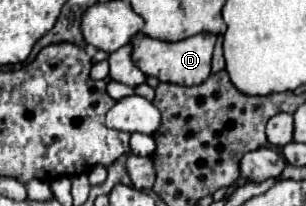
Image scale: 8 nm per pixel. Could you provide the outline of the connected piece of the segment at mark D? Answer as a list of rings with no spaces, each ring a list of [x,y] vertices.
[[[199,32],[179,42],[161,42],[145,34],[135,34],[131,38],[131,46],[133,46],[133,52],[131,52],[133,64],[145,76],[155,76],[161,82],[193,86],[193,84],[201,84],[211,74],[211,54],[215,46],[215,34]]]

